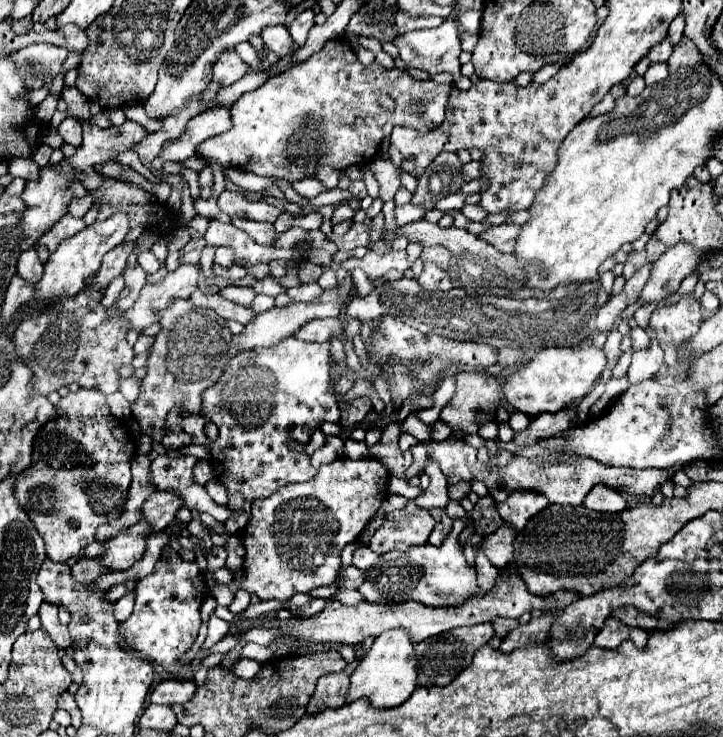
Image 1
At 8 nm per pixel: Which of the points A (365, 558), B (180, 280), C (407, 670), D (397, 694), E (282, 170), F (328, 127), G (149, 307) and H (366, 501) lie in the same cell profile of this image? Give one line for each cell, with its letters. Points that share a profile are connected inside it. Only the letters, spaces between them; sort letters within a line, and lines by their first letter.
A
B G
C D
E F
H

